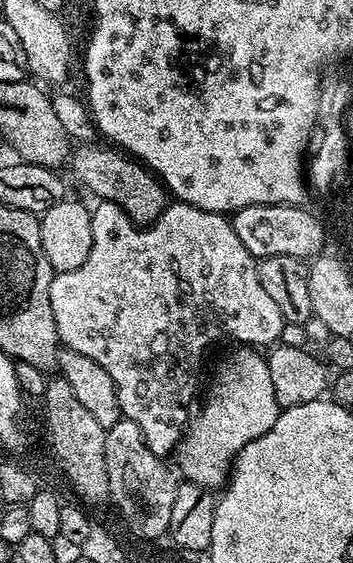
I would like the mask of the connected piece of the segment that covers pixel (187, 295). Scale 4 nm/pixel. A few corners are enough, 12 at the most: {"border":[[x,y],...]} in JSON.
{"border":[[92,212],[64,348],[177,451],[204,355],[286,321],[227,215]]}

